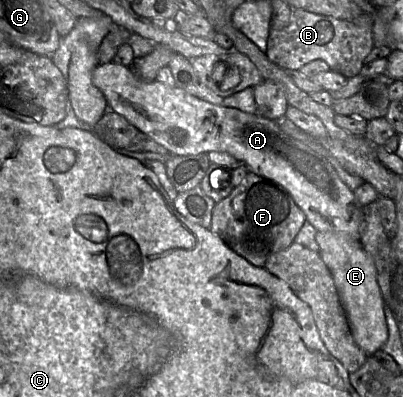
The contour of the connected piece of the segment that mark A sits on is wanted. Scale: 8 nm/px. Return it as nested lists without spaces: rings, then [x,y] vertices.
[[[114,62],[95,66],[92,82],[104,94],[108,110],[124,116],[171,154],[226,152],[249,171],[285,188],[317,231],[345,234],[359,241],[364,210],[356,203],[354,191],[340,179],[327,159],[283,132],[277,121],[212,104],[157,80],[144,81],[129,67]]]

